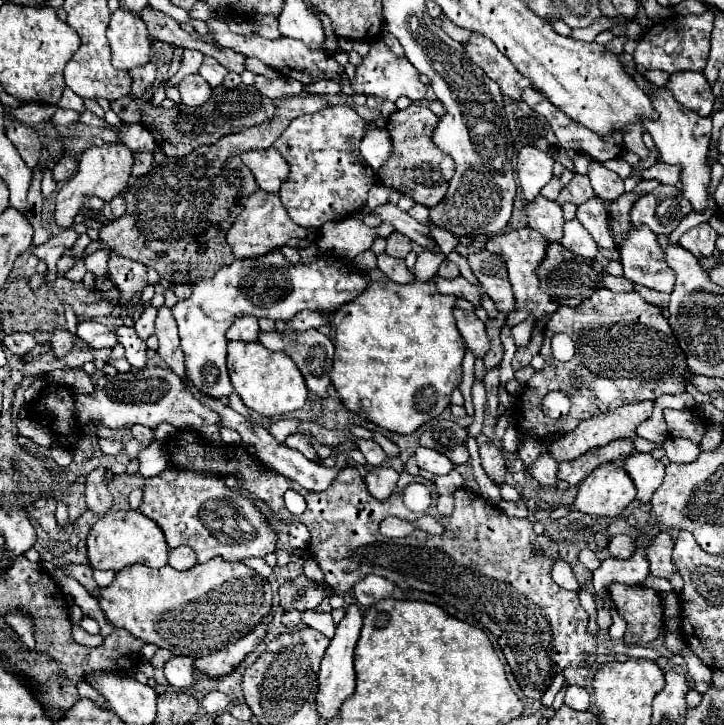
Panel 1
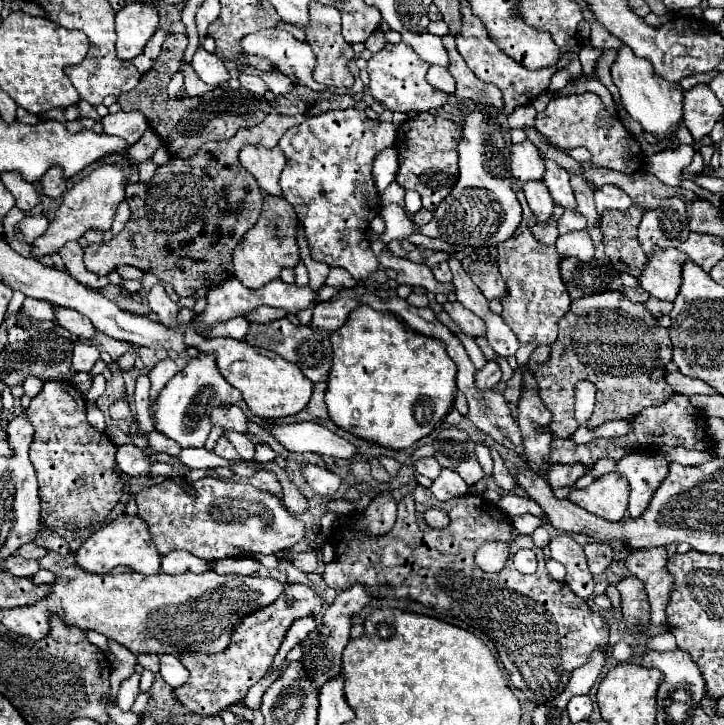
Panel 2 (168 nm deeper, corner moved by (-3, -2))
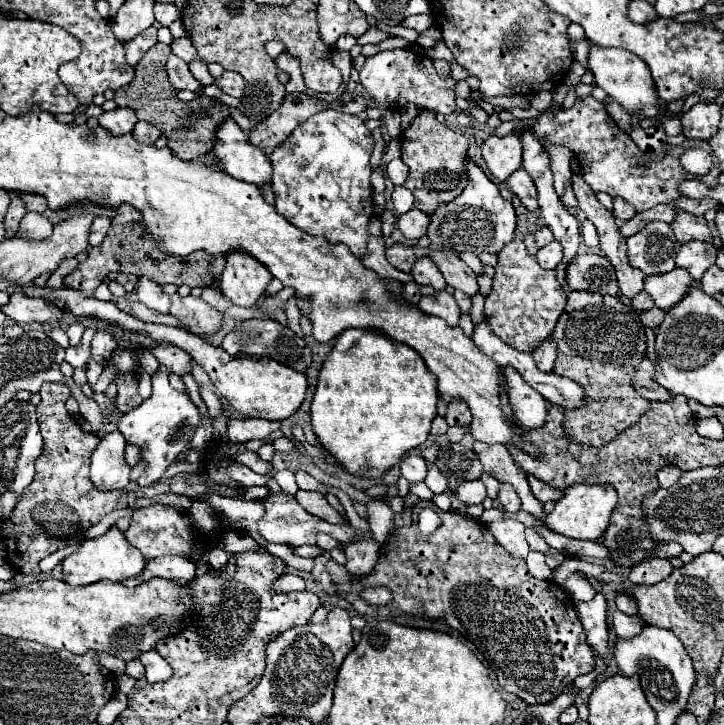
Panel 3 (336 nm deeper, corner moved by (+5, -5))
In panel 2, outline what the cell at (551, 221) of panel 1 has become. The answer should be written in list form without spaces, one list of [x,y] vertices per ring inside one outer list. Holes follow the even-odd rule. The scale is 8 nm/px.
[[[528,181],[522,185],[524,189],[524,195],[526,195],[526,201],[532,209],[532,213],[536,215],[536,219],[542,223],[542,221],[548,221],[552,217],[552,209],[554,209],[554,201],[544,185],[544,181]]]

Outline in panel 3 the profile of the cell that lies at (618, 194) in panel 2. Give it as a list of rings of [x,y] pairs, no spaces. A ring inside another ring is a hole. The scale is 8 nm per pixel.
[[[614,198],[614,216],[620,220],[630,220],[636,214],[636,210],[624,200],[624,198]]]

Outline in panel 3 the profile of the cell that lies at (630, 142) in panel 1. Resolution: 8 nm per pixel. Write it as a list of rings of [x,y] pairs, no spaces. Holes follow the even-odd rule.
[[[538,92],[536,96],[530,98],[530,106],[536,110],[548,110],[554,104],[554,92]]]

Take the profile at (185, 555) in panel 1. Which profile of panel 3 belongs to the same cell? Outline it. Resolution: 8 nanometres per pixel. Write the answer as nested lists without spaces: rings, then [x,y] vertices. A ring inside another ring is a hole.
[[[164,556],[164,558],[154,558],[146,564],[144,572],[142,572],[142,580],[150,580],[150,578],[168,578],[168,580],[192,580],[196,574],[196,564],[190,558],[172,558],[172,556]]]

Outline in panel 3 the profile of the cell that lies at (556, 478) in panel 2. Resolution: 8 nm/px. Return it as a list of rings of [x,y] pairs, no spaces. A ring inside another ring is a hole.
[[[528,474],[528,482],[530,482],[530,488],[532,488],[532,494],[534,494],[540,502],[548,502],[548,500],[554,500],[554,502],[556,502],[556,500],[560,500],[562,494],[564,494],[564,490],[554,488],[554,486],[550,486],[550,484],[538,480],[536,476],[530,476],[530,474]]]

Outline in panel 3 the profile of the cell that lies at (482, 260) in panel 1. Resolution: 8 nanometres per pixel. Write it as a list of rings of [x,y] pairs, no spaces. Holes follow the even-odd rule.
[[[450,250],[432,252],[430,258],[438,266],[438,270],[444,274],[446,284],[450,284],[456,290],[466,292],[468,296],[474,296],[480,292],[478,274],[470,266],[466,266],[454,252],[450,252]]]

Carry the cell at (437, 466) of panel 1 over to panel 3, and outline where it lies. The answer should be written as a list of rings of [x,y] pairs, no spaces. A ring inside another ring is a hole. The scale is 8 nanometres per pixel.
[[[404,456],[400,462],[400,472],[408,482],[424,482],[426,462],[422,456]]]

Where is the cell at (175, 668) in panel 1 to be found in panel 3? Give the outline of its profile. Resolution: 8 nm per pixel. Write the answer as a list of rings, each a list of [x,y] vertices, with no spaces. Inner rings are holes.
[[[156,650],[144,652],[140,656],[140,662],[146,668],[146,680],[148,682],[166,682],[172,676],[172,668],[168,666],[168,662]]]

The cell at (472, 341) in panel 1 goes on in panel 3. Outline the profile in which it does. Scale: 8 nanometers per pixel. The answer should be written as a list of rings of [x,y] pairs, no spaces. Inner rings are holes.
[[[438,292],[436,296],[422,296],[422,300],[418,302],[418,308],[432,314],[432,316],[440,316],[448,322],[448,326],[458,326],[460,324],[460,308],[454,300],[452,294],[448,292]]]

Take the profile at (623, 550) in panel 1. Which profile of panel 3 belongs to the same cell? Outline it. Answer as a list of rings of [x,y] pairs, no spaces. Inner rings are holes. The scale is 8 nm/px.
[[[652,558],[652,560],[644,560],[638,566],[634,566],[630,570],[630,582],[634,584],[656,584],[658,580],[666,578],[672,572],[672,564],[670,560],[662,560],[662,558]]]

